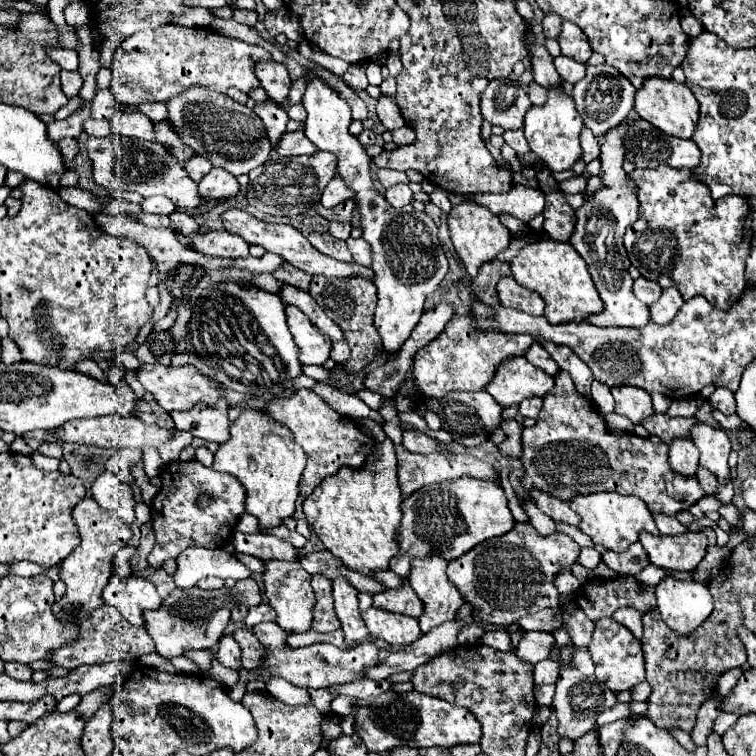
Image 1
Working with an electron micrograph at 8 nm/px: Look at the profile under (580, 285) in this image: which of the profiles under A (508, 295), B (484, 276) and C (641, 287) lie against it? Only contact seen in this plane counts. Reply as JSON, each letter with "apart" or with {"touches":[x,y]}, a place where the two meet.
{"A":{"touches":[533,290]},"B":{"touches":[511,268]},"C":"apart"}

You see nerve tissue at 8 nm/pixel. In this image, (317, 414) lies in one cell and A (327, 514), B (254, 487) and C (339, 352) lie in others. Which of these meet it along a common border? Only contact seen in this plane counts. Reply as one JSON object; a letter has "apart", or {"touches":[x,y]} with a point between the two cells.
{"A":{"touches":[346,467]},"B":{"touches":[294,441]},"C":"apart"}

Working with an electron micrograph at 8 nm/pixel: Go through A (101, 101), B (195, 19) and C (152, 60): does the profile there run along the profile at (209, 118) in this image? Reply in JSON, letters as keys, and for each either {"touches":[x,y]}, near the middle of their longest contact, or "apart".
{"A":"apart","B":"apart","C":{"touches":[197,86]}}

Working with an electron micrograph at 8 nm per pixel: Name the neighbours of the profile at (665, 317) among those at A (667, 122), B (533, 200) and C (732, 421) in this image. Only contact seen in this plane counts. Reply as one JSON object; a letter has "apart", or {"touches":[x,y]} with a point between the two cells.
{"A":"apart","B":"apart","C":"apart"}

